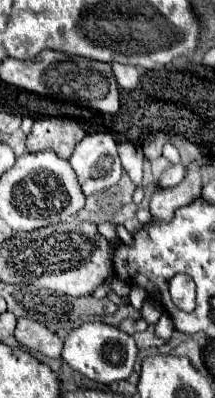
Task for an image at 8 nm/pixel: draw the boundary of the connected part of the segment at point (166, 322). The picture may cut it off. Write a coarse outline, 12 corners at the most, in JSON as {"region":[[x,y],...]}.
{"region":[[160,317],[154,335],[168,341],[172,337],[172,319]]}

